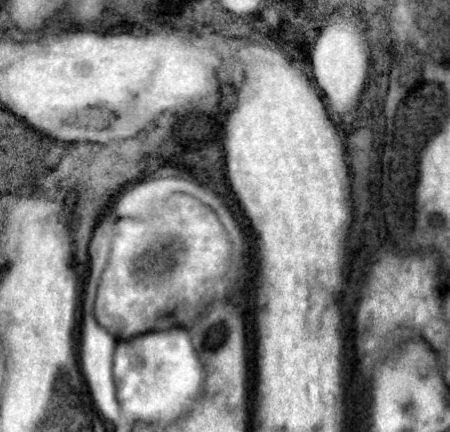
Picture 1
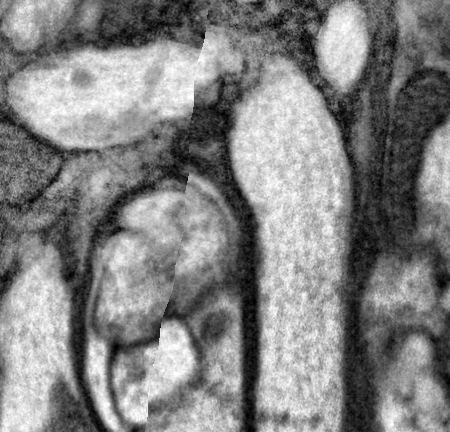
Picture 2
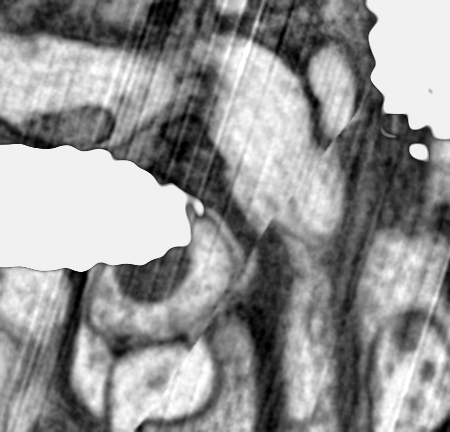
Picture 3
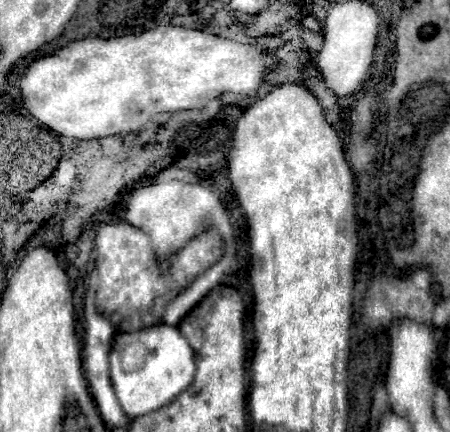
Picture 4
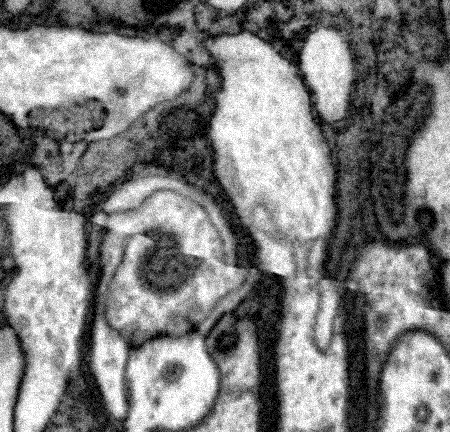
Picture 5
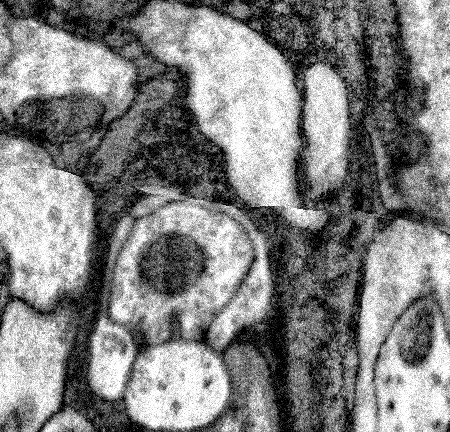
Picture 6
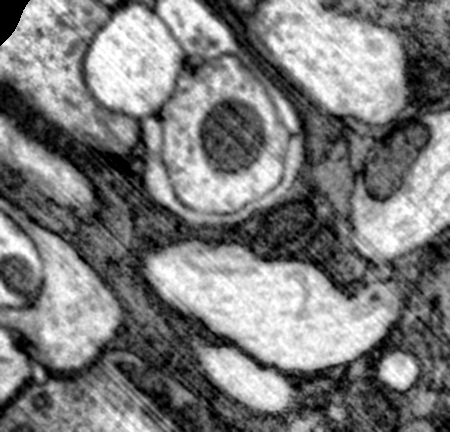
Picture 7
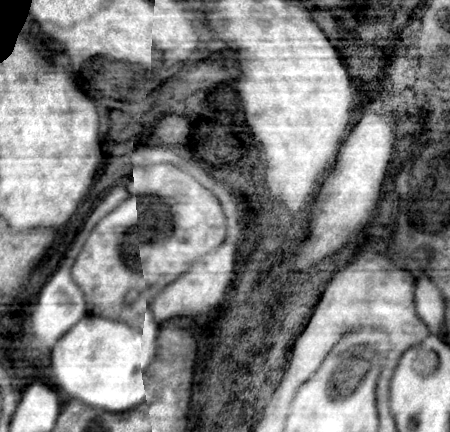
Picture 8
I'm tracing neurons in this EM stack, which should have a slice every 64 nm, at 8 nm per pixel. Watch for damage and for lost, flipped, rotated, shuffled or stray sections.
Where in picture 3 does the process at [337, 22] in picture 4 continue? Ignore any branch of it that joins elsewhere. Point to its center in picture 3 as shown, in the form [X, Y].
[332, 83]

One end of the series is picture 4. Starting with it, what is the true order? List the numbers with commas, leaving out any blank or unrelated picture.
4, 2, 1, 5, 3, 7, 6, 8

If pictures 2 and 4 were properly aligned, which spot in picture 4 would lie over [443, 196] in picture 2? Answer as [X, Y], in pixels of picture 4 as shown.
[442, 206]

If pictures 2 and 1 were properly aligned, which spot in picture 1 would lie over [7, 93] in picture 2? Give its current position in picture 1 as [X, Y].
[8, 83]

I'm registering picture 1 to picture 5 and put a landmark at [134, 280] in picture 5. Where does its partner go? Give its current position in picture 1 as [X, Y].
[123, 278]

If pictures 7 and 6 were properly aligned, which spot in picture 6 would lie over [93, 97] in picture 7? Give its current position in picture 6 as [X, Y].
[228, 395]

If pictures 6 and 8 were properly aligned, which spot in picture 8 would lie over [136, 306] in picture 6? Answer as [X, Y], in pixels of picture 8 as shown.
[97, 274]

